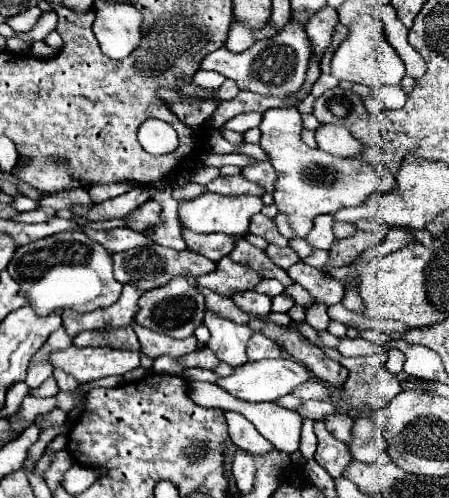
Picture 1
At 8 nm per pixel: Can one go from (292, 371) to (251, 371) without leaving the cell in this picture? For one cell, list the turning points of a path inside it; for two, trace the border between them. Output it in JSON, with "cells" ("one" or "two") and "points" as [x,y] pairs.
{"cells":"one","points":[[273,382]]}

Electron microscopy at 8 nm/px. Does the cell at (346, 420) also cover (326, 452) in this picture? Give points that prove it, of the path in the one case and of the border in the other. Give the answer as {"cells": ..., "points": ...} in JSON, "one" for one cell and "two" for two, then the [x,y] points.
{"cells":"two","points":[[325,420],[328,432],[330,432],[330,434],[332,434],[334,438],[340,440],[340,442],[344,442],[344,444],[349,445]]}

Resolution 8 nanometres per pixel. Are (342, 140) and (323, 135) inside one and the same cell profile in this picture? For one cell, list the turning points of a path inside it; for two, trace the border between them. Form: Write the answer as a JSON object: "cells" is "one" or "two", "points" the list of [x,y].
{"cells":"one","points":[[332,137]]}

